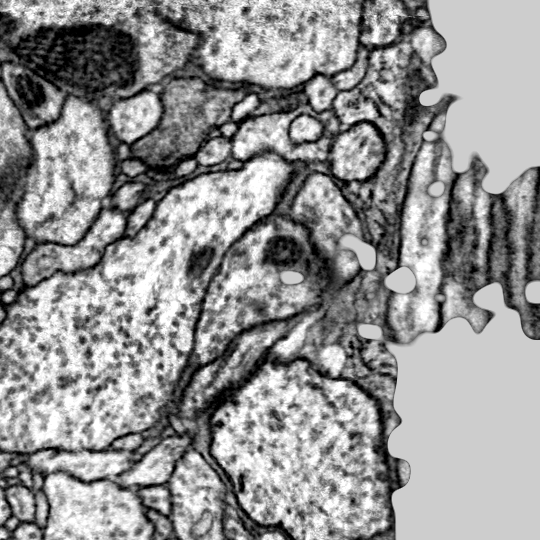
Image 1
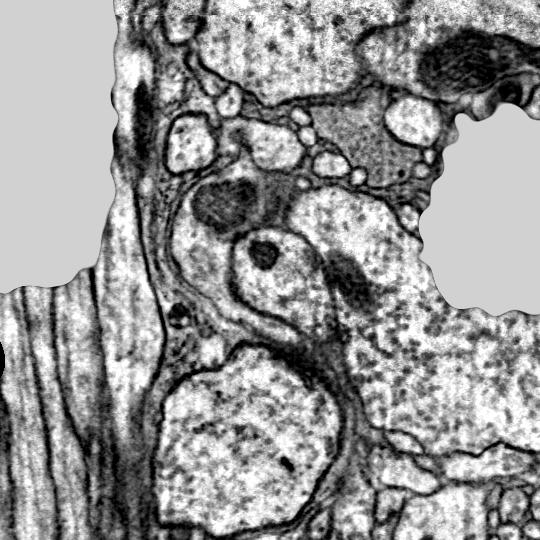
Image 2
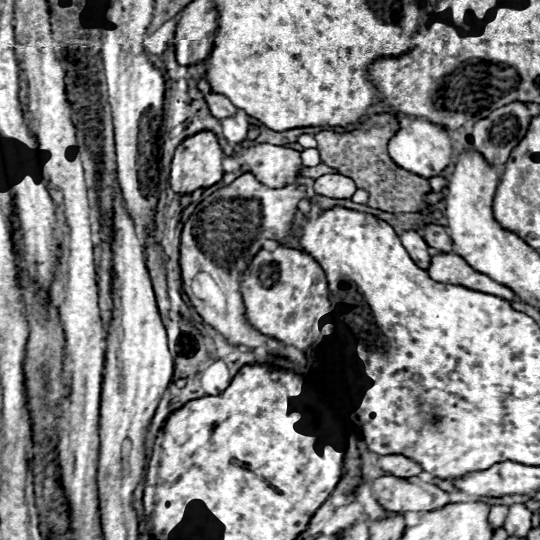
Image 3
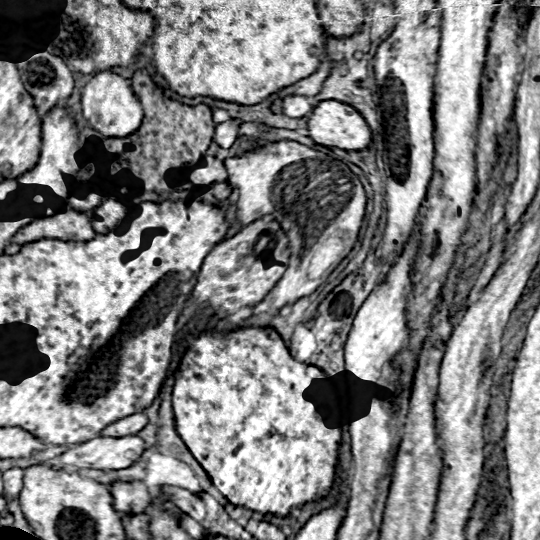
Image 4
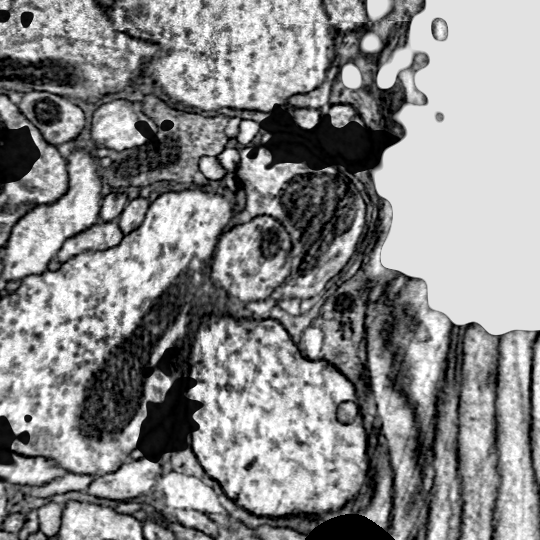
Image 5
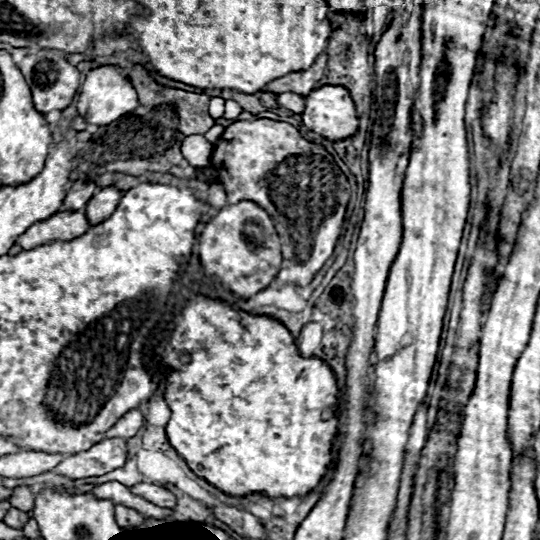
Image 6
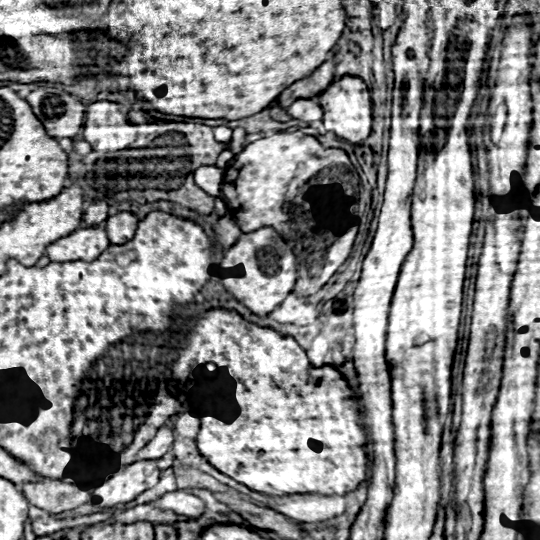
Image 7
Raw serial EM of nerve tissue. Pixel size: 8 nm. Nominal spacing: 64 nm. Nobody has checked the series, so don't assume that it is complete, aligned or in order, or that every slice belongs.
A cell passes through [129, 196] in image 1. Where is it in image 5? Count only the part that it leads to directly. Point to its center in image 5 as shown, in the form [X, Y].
[113, 206]

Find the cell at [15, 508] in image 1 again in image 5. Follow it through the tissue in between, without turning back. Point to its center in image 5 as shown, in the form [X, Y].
[31, 527]

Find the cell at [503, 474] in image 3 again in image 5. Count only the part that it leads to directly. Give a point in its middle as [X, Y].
[24, 471]

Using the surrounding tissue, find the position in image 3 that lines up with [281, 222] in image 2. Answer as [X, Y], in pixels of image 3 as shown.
[285, 239]

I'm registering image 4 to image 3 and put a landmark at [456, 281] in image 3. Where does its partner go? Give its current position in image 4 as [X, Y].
[65, 234]

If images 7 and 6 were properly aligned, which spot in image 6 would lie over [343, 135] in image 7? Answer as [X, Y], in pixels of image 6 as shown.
[323, 129]

